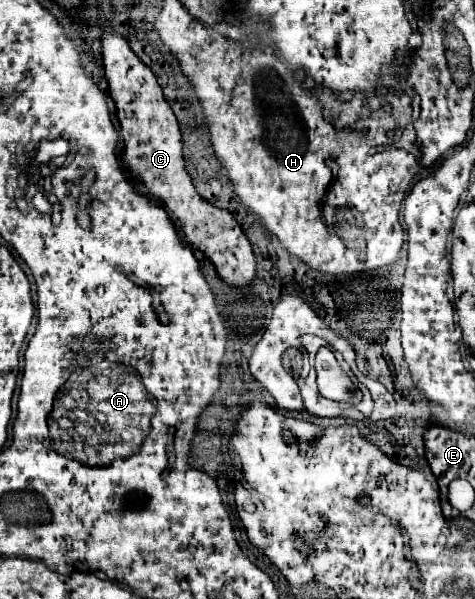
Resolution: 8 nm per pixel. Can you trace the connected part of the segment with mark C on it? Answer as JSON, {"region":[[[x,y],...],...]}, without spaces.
{"region":[[[108,31],[102,41],[104,69],[110,85],[110,97],[118,109],[118,121],[124,137],[124,161],[128,169],[150,189],[150,193],[164,203],[168,213],[182,223],[184,237],[190,245],[198,247],[214,263],[218,275],[236,287],[246,287],[254,279],[256,259],[240,225],[226,209],[216,209],[206,203],[194,189],[182,159],[182,137],[176,115],[166,103],[162,89],[152,71],[132,53],[128,43]]]}

